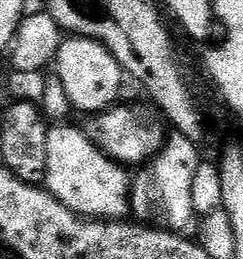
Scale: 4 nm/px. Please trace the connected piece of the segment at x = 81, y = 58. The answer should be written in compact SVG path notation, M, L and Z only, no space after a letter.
M72 36L65 39L57 52L54 71L60 75L60 88L70 103L76 104L80 112L95 114L107 112L117 103L120 91L124 88L126 73L120 63L96 40L88 40L84 36Z

